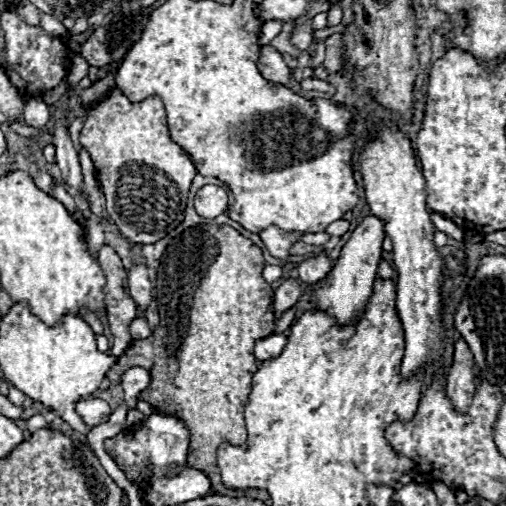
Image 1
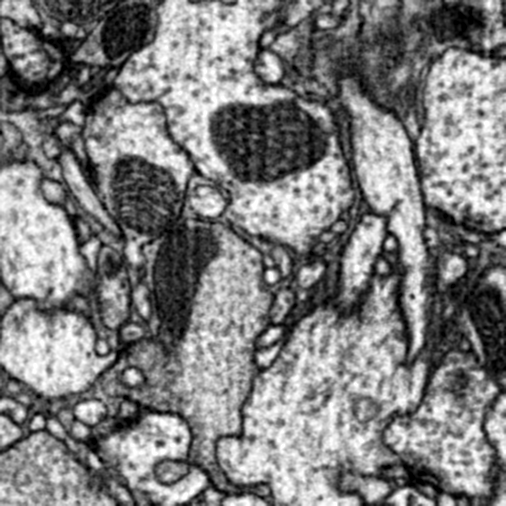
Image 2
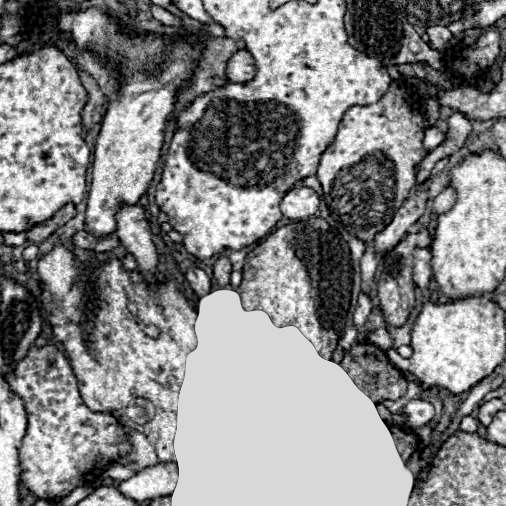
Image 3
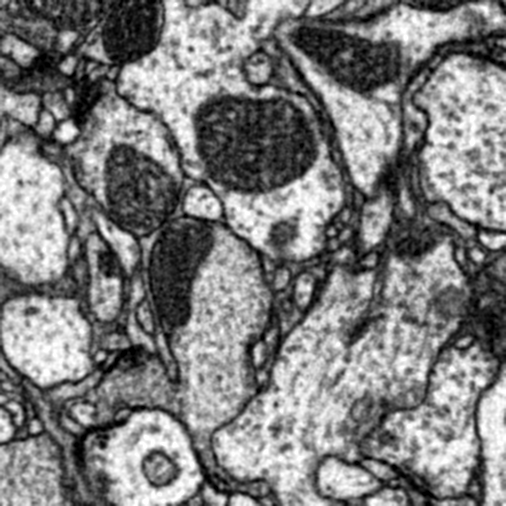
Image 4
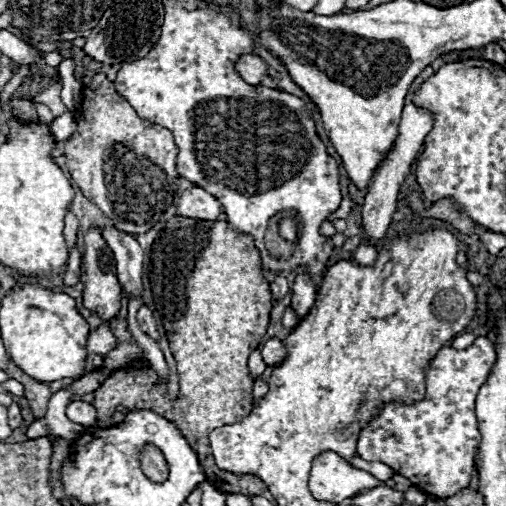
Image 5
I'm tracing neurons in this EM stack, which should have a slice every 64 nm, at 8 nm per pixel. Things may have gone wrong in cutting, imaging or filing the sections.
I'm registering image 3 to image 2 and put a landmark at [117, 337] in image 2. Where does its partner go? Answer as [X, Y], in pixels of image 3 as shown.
[388, 337]

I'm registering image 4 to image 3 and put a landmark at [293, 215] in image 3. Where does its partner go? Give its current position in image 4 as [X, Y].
[212, 215]

